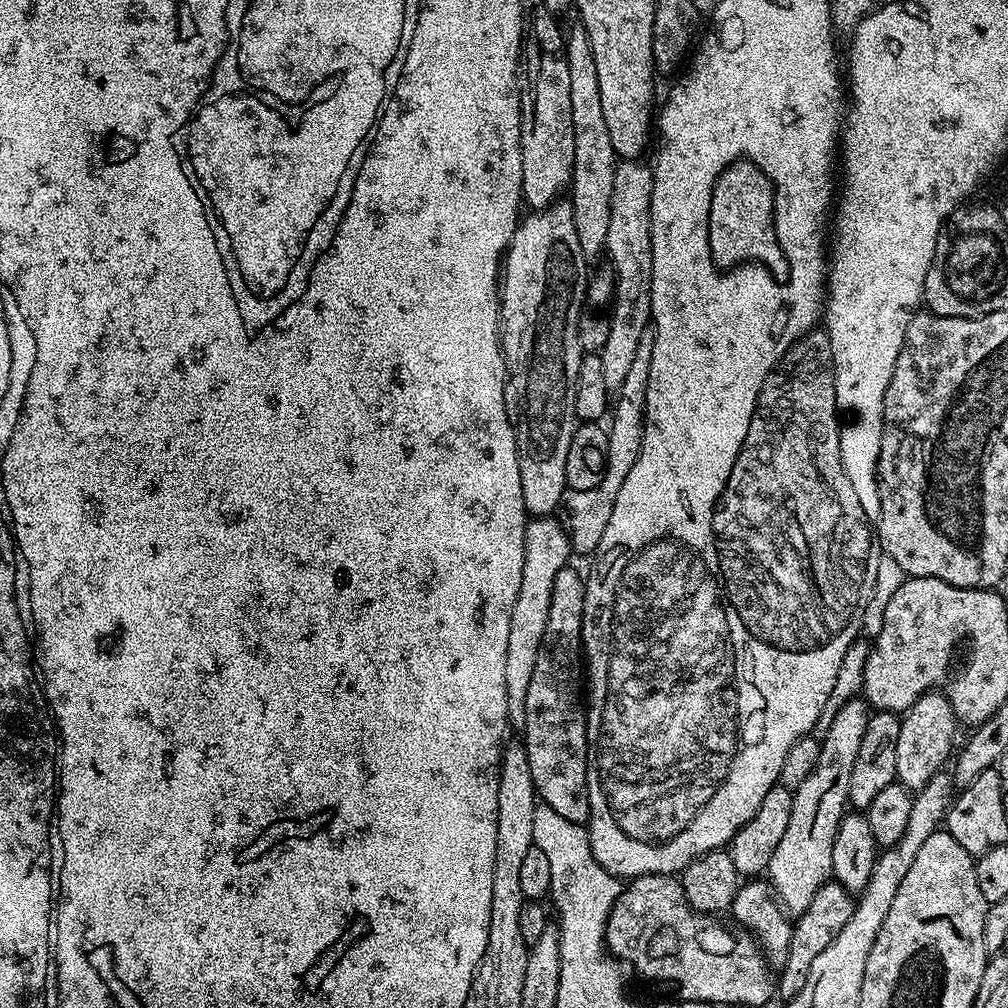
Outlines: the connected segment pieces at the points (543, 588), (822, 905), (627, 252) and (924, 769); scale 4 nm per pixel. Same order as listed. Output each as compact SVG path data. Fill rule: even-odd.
M551 515L529 519L524 534L524 565L522 586L518 586L518 598L510 614L510 642L506 642L506 698L508 718L513 725L524 723L526 689L534 674L534 661L538 658L538 646L542 646L542 634L546 630L546 617L550 614L550 593L554 590L554 577L558 570L569 567L570 541L563 523Z
M829 882L820 887L818 894L814 894L814 902L806 906L804 913L795 917L788 957L778 972L778 992L781 997L784 995L785 1001L793 1000L798 990L806 986L806 977L810 975L810 966L814 966L814 958L818 958L818 954L822 954L822 950L826 950L826 946L830 946L834 938L838 938L842 926L850 922L853 907L853 893L848 892L841 884Z
M620 160L614 170L614 194L610 194L610 230L606 230L606 260L612 270L612 276L616 279L614 282L614 294L612 295L612 303L610 305L610 334L606 337L606 346L602 346L602 350L598 354L601 358L602 375L605 379L605 386L608 390L618 390L622 386L622 382L626 382L626 374L630 374L630 366L634 363L634 357L638 355L638 342L642 342L642 338L649 331L652 323L652 303L650 302L650 278L652 277L652 239L650 238L650 194L652 193L652 169L646 163L640 160Z
M933 690L922 694L922 698L918 698L918 702L914 702L914 706L903 713L900 722L896 747L896 780L909 790L919 790L926 786L926 782L930 782L930 778L934 778L934 774L945 767L947 760L949 763L954 752L952 739L956 736L956 728L956 715L944 693Z

